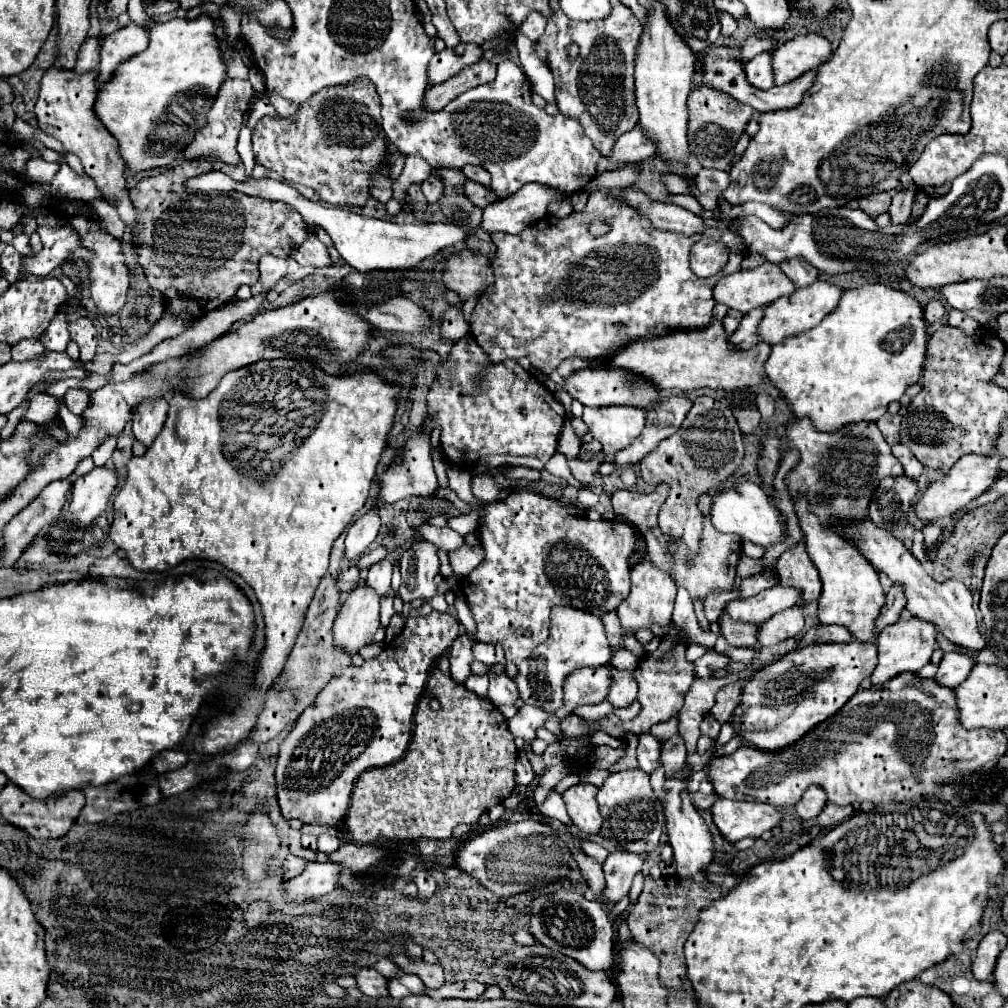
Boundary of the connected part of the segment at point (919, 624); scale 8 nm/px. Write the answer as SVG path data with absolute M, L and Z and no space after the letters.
M914 616L886 626L878 634L878 666L872 672L872 684L882 684L902 672L918 672L922 666L930 662L934 650L936 650L936 626Z

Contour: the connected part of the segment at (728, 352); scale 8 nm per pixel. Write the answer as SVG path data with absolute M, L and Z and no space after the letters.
M714 320L708 328L694 330L676 330L664 338L636 340L616 352L608 366L626 368L650 378L658 388L678 388L678 390L698 390L698 388L724 388L724 390L742 390L758 386L766 380L764 362L768 360L772 346L758 342L748 350L730 342L724 324Z

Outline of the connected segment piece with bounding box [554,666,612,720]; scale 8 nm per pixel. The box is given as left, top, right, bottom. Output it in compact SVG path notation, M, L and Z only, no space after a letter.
M612 666L604 668L584 668L568 676L564 684L564 706L554 712L558 720L568 718L578 706L600 704L608 696L608 686L612 684Z

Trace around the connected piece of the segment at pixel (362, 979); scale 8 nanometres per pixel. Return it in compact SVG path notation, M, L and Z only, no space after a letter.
M374 968L370 970L360 970L356 974L358 980L358 990L364 992L368 998L384 998L388 996L388 978L376 972Z

